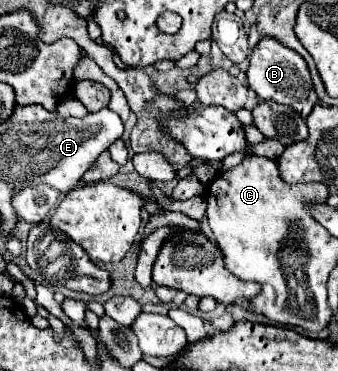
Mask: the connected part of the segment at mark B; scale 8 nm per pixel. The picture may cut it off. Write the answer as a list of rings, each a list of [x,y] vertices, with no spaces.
[[[261,38],[259,44],[253,48],[251,62],[247,68],[247,86],[261,100],[275,100],[275,102],[281,102],[285,106],[291,106],[303,118],[307,118],[309,112],[313,110],[313,106],[319,102],[319,98],[313,90],[313,84],[311,84],[307,64],[303,62],[303,58],[297,52],[275,42],[273,38]]]

